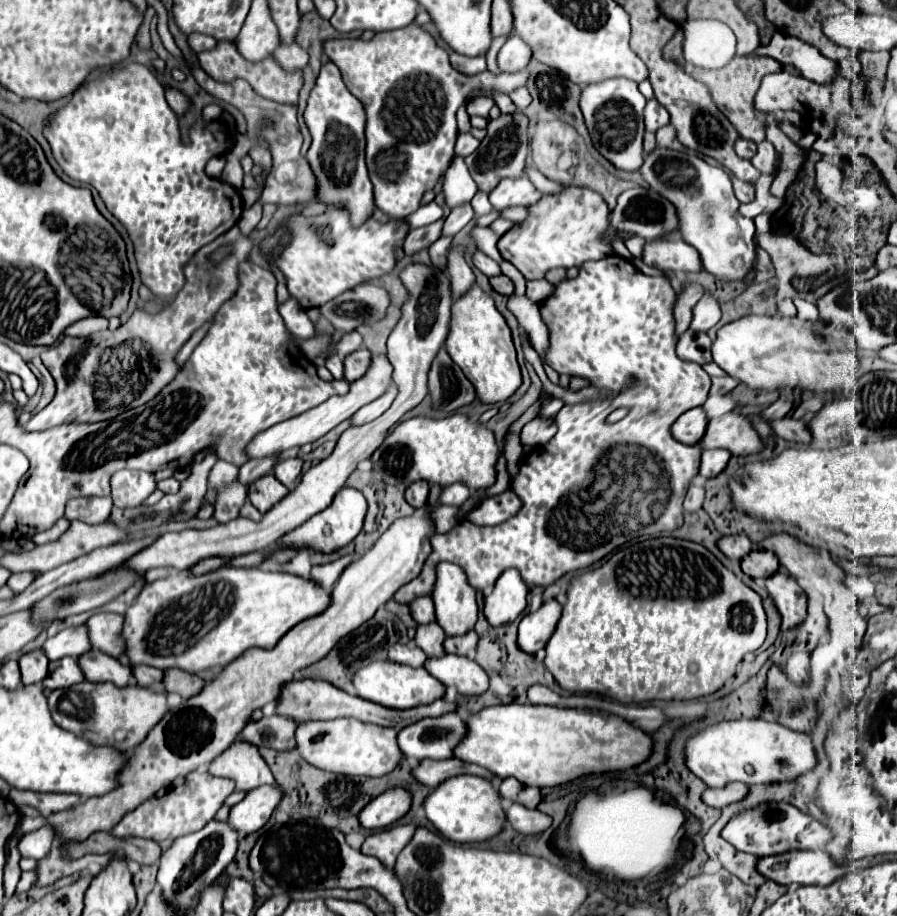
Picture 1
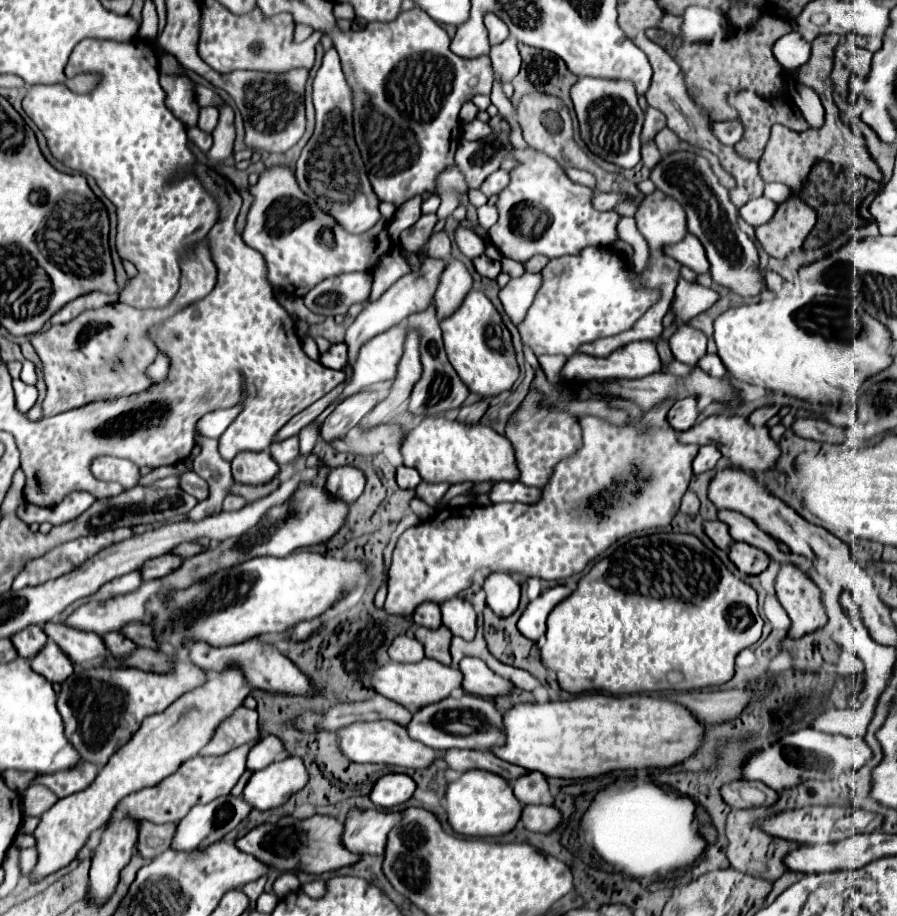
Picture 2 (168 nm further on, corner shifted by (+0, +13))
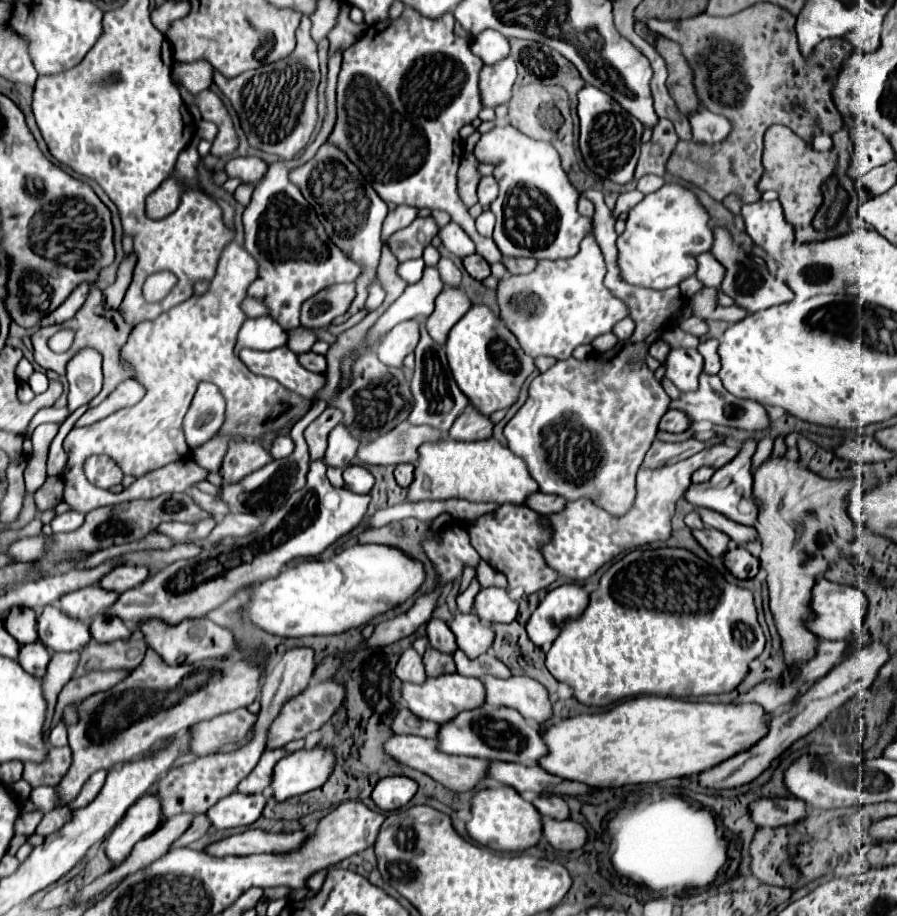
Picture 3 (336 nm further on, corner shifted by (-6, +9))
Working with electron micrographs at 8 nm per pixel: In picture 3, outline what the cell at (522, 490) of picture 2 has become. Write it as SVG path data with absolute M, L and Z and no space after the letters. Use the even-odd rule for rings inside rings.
M536 492L526 500L526 506L532 508L538 514L554 514L554 512L562 512L562 508L566 506L566 498L562 496L552 496L552 494L544 494L544 492Z

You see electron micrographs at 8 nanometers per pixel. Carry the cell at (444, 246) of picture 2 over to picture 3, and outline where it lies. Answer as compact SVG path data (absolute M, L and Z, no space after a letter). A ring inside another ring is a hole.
M440 258L438 262L438 272L440 272L440 278L446 286L450 288L460 288L460 278L462 278L462 272L452 264L452 260L448 258Z

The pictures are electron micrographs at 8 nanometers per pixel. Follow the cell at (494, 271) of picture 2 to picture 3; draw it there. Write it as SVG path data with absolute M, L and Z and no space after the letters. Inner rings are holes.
M470 254L470 256L462 258L462 264L464 264L466 272L468 272L474 280L484 280L486 276L490 276L490 266L488 266L486 260L482 260L482 256L478 256L478 254Z

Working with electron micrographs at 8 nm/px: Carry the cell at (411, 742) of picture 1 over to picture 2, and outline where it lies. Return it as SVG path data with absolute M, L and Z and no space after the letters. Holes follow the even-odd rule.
M460 694L460 698L448 696L440 702L428 704L414 712L412 720L406 724L406 732L410 738L434 748L434 750L448 750L448 748L480 748L488 750L496 740L500 740L500 712L494 708L492 702L474 696L474 694Z

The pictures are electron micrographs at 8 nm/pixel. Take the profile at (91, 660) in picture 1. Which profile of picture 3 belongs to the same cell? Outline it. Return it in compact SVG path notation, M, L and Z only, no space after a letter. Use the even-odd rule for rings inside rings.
M54 604L44 606L36 620L40 642L50 652L78 652L90 640L90 630L76 618L66 616Z

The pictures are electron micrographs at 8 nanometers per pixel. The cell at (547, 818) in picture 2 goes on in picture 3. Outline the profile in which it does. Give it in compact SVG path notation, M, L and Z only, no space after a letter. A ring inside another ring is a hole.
M544 818L542 824L544 824L544 838L556 850L574 852L574 850L580 850L588 840L586 828L582 824L578 824L578 822L574 822L574 820Z

